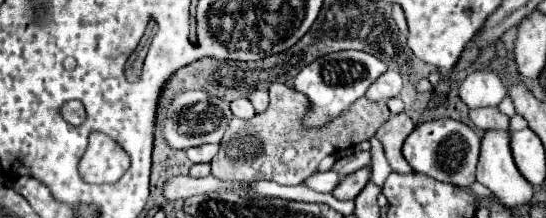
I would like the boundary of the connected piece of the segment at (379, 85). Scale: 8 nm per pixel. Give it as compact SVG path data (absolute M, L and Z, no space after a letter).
M385 71L373 85L367 89L365 97L371 101L389 101L401 91L401 75L395 71Z

